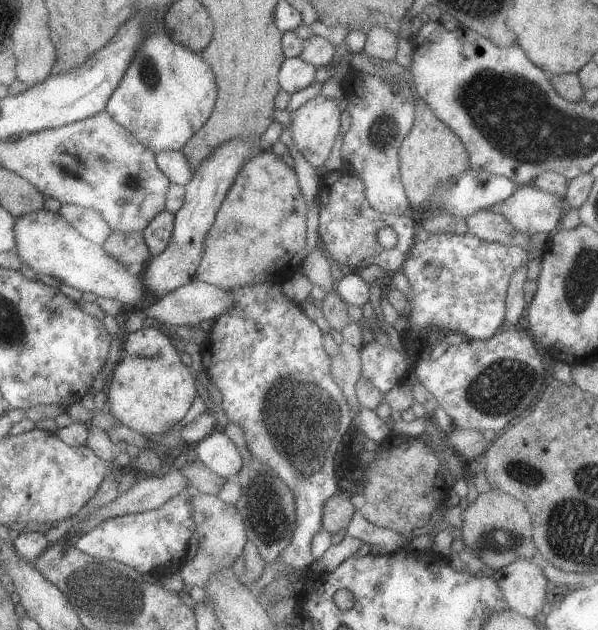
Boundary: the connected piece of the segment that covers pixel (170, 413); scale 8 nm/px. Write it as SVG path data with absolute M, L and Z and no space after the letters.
M148 324L129 334L124 350L109 385L110 411L118 422L156 438L188 415L198 397L195 375L178 359L170 336Z

